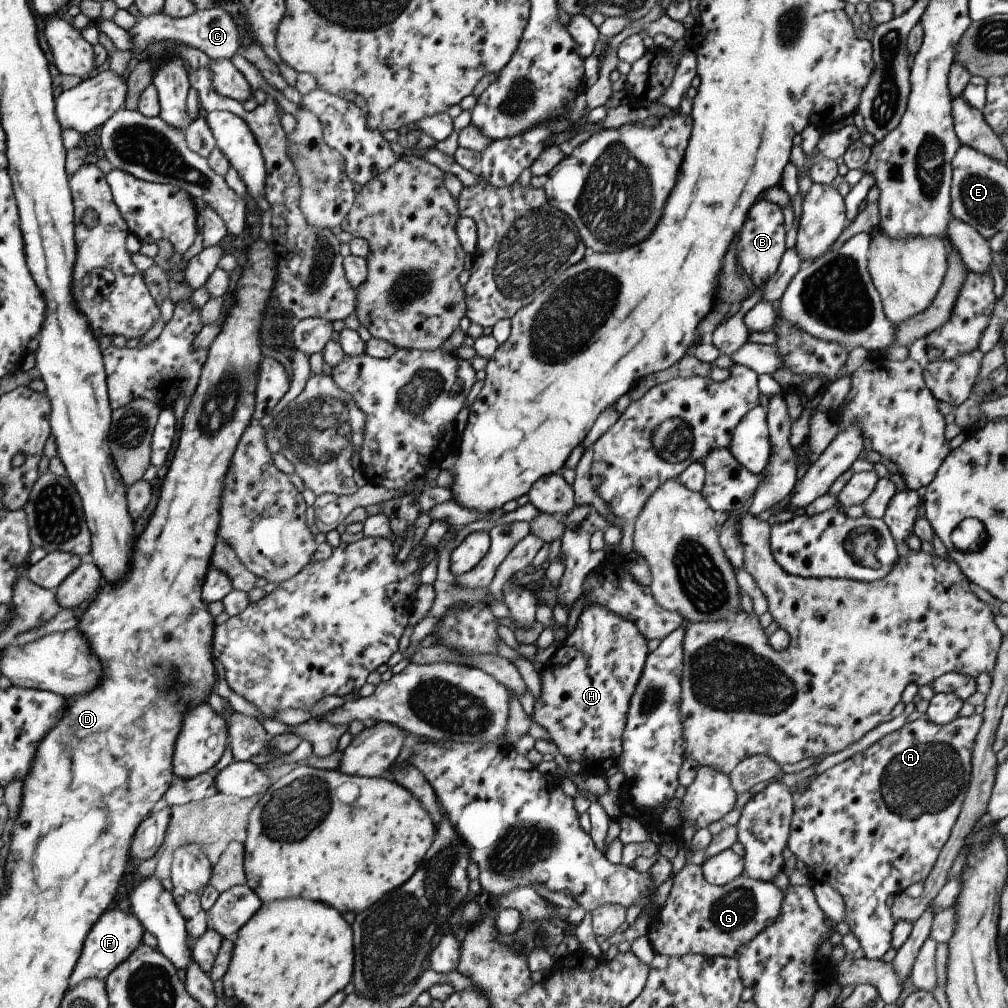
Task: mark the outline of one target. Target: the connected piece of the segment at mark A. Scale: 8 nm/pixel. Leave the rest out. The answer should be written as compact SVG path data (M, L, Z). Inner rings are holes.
M973 713L971 716L955 718L943 725L935 725L929 722L929 720L919 719L914 722L907 722L903 724L900 730L887 734L874 744L871 744L869 748L865 748L862 752L853 754L851 758L847 758L847 760L843 760L843 762L825 769L821 774L815 776L811 782L808 782L807 788L797 795L797 802L793 805L790 819L786 847L790 849L791 854L796 859L803 862L813 883L824 882L843 898L843 905L845 906L844 922L849 925L850 933L858 941L859 947L866 959L880 960L883 954L891 948L892 929L894 928L895 921L893 921L890 908L885 906L885 900L889 896L904 892L907 886L911 886L915 882L924 882L929 872L931 872L933 864L937 861L939 852L946 844L951 828L953 828L953 824L955 824L955 820L959 816L961 804L965 798L966 789L969 786L973 742L975 742L982 720L981 714Z

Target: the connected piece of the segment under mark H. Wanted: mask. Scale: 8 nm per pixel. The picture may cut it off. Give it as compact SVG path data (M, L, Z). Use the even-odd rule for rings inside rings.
M591 604L582 609L571 634L542 661L541 692L530 721L547 732L561 756L577 762L584 776L605 778L615 770L629 698L647 657L646 642L627 618Z

